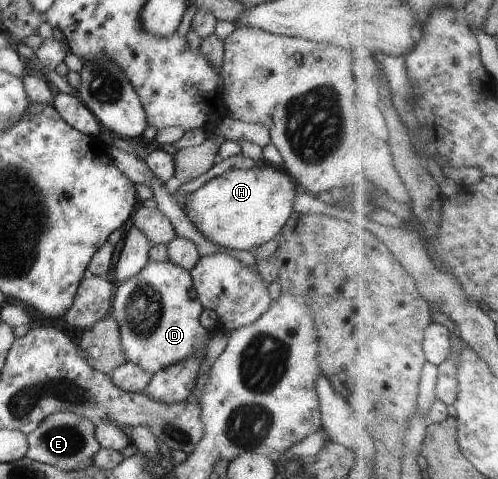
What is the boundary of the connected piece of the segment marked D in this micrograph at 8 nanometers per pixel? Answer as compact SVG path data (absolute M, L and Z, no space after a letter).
M148 260L137 274L117 285L110 306L110 315L118 324L119 340L126 360L143 370L148 370L149 373L154 373L191 353L196 353L201 347L205 348L209 332L208 328L200 325L198 321L202 309L189 271L169 260L163 262Z

